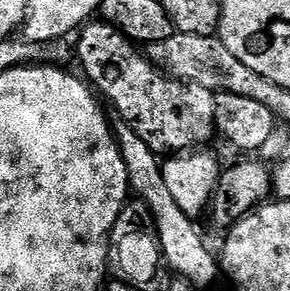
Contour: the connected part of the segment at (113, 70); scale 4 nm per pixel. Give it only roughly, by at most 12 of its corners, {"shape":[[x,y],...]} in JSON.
{"shape":[[103,20],[83,77],[156,155],[204,148],[216,94],[181,82]]}

